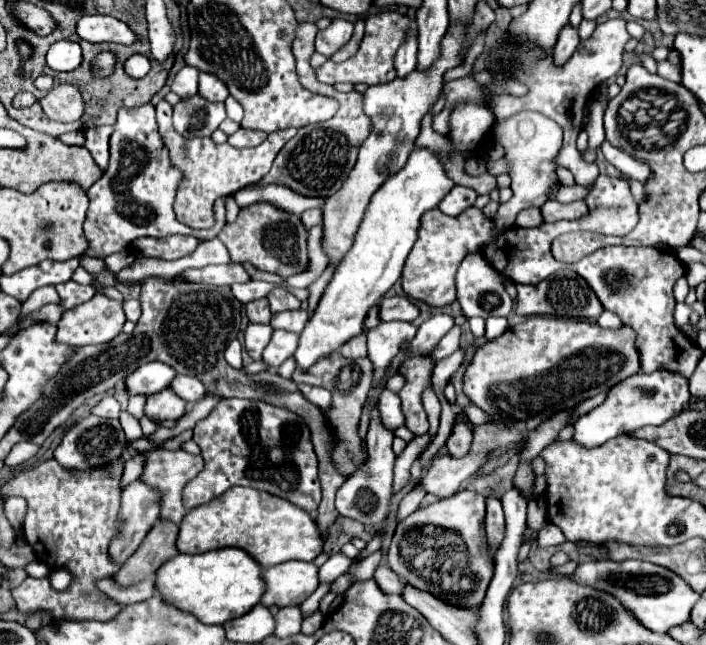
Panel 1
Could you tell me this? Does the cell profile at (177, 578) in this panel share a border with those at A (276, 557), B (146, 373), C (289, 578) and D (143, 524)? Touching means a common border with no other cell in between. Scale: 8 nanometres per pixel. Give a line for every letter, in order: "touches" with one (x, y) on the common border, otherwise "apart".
A: touches (223, 548)
B: apart
C: touches (264, 586)
D: apart

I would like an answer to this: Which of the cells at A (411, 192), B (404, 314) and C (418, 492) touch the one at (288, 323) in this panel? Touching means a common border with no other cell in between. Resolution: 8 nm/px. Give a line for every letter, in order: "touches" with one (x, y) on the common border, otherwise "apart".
A: touches (304, 325)
B: apart
C: apart

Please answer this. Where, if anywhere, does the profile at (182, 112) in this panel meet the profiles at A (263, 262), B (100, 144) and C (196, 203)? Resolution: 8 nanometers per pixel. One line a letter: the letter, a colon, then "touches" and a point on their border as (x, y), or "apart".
A: apart
B: apart
C: touches (181, 134)

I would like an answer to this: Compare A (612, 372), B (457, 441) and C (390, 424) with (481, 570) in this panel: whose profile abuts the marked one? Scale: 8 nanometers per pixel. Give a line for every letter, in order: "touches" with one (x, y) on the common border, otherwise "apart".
A: touches (449, 496)
B: apart
C: apart

